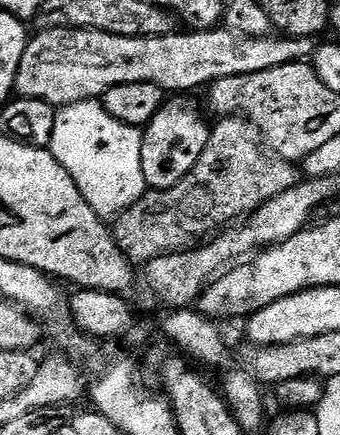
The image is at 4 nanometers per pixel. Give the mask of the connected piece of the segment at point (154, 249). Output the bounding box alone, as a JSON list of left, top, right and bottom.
[115,116,302,264]

